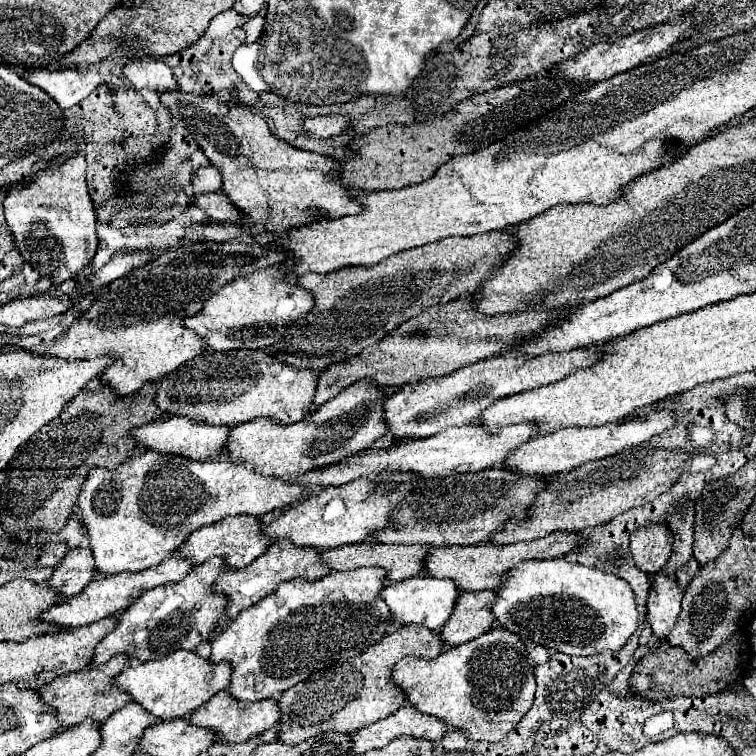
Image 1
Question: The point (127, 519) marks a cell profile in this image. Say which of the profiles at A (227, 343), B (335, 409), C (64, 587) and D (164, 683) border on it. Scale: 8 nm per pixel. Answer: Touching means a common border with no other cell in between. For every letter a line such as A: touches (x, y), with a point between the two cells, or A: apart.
A: apart
B: touches (257, 470)
C: touches (93, 561)
D: apart

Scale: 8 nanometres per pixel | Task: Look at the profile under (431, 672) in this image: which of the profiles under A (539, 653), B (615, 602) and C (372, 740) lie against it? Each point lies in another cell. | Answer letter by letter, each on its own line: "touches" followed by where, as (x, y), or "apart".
A: touches (527, 655)
B: touches (511, 632)
C: touches (428, 714)

